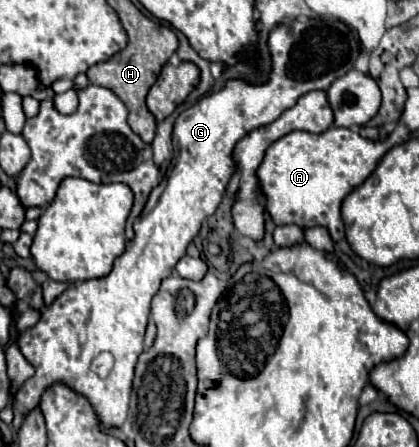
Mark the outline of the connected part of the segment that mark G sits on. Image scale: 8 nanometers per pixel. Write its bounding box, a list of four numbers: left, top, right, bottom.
[17,18,361,428]

